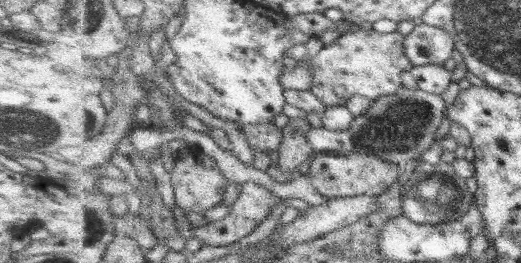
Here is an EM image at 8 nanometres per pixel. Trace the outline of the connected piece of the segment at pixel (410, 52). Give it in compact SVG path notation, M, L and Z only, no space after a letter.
M425 22L416 25L403 44L412 67L443 65L447 59L451 59L453 49L455 41L446 29Z

